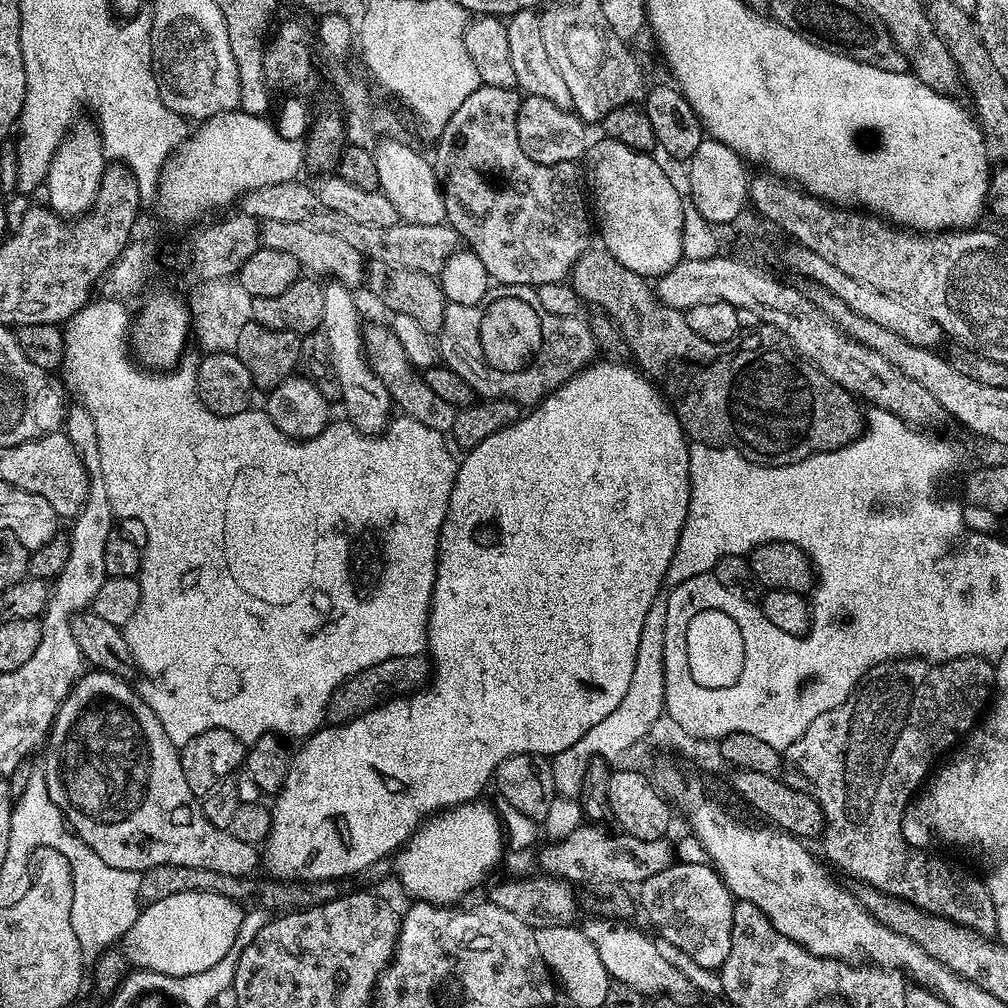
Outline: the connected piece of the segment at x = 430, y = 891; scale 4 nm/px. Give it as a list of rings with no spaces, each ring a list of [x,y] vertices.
[[[483,799],[471,800],[468,804],[459,804],[453,808],[445,808],[421,823],[413,832],[408,843],[399,849],[396,860],[396,876],[400,884],[416,902],[439,904],[441,906],[456,906],[467,892],[472,892],[492,871],[496,863],[506,853],[506,833],[495,807],[483,804]]]

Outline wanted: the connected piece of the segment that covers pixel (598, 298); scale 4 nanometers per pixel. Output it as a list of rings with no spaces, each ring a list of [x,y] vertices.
[[[589,247],[582,258],[578,258],[570,273],[570,283],[585,305],[593,304],[606,315],[612,316],[608,318],[618,329],[618,336],[620,332],[621,338],[632,351],[631,359],[645,373],[656,372],[655,379],[663,395],[680,419],[685,433],[693,441],[733,448],[750,462],[777,468],[819,452],[840,448],[860,435],[862,412],[860,416],[857,399],[845,388],[826,378],[822,370],[818,370],[799,354],[787,356],[776,348],[748,348],[736,356],[737,345],[731,343],[719,349],[720,356],[704,364],[706,345],[702,338],[698,338],[698,334],[694,334],[694,330],[690,330],[684,321],[684,312],[657,300],[653,289],[649,285],[647,288],[644,285],[647,283],[638,274],[634,274],[634,270],[626,270],[626,266],[622,266],[622,262],[618,262],[603,247]]]

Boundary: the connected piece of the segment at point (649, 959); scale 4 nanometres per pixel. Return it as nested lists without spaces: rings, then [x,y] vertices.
[[[588,918],[582,924],[582,931],[586,938],[590,938],[594,950],[598,950],[598,958],[602,958],[602,966],[606,966],[609,977],[617,984],[634,986],[634,990],[638,990],[646,998],[659,998],[663,995],[676,998],[684,994],[680,992],[689,991],[687,978],[662,958],[657,941],[651,935],[648,937],[646,933],[631,928],[632,926],[628,922],[599,918]]]

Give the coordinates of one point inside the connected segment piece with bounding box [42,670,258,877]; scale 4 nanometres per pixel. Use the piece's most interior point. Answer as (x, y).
(117, 780)

